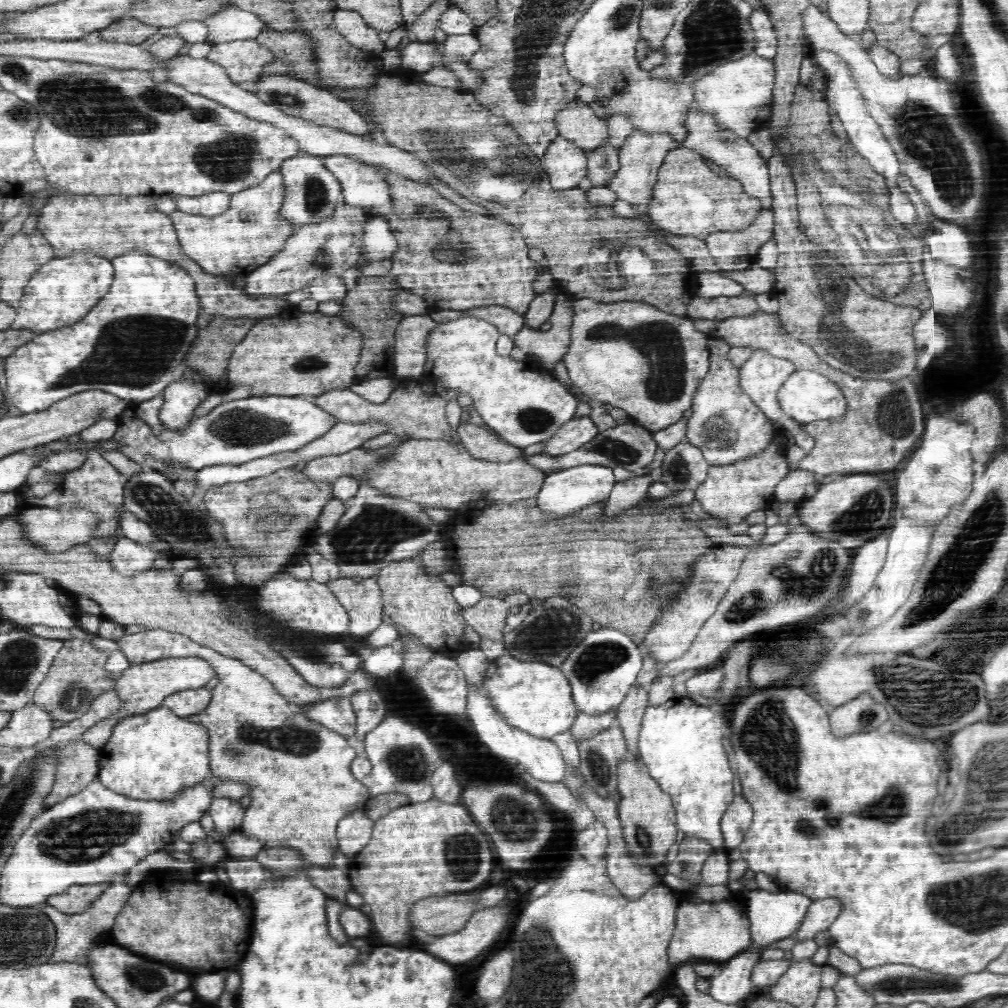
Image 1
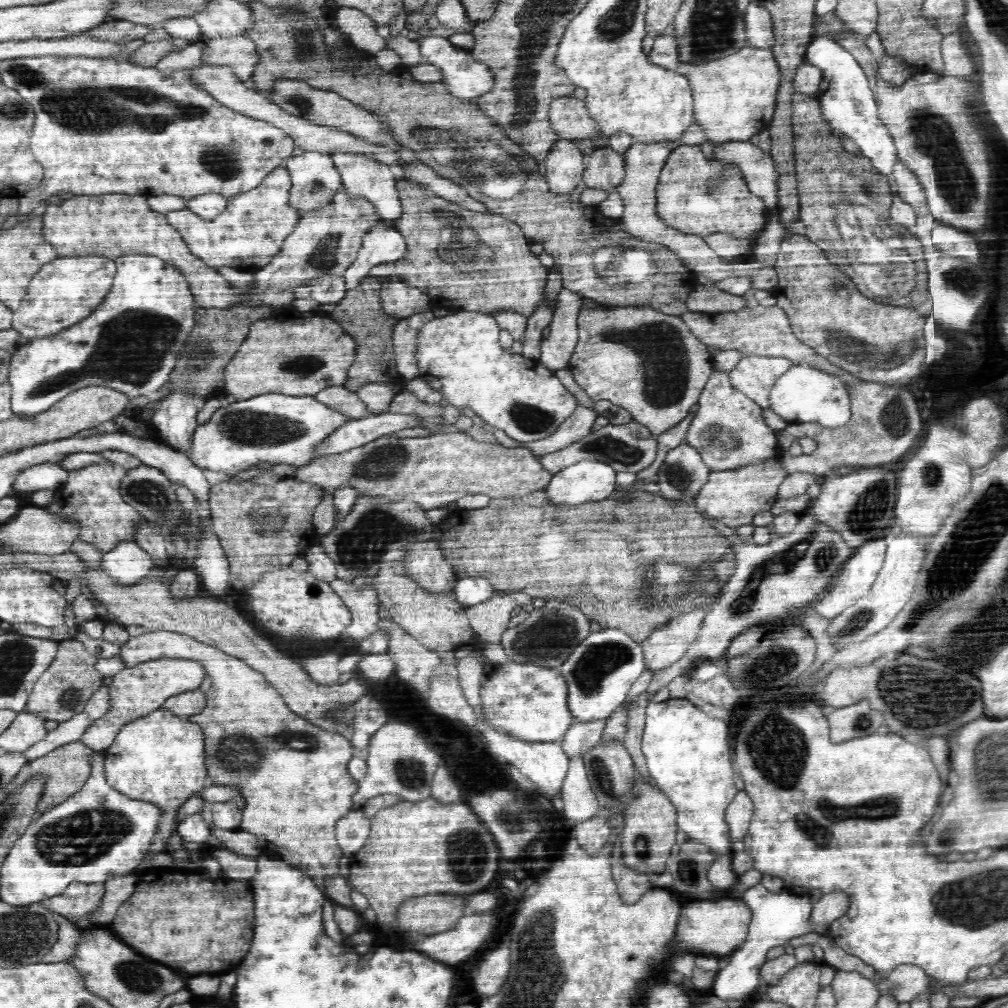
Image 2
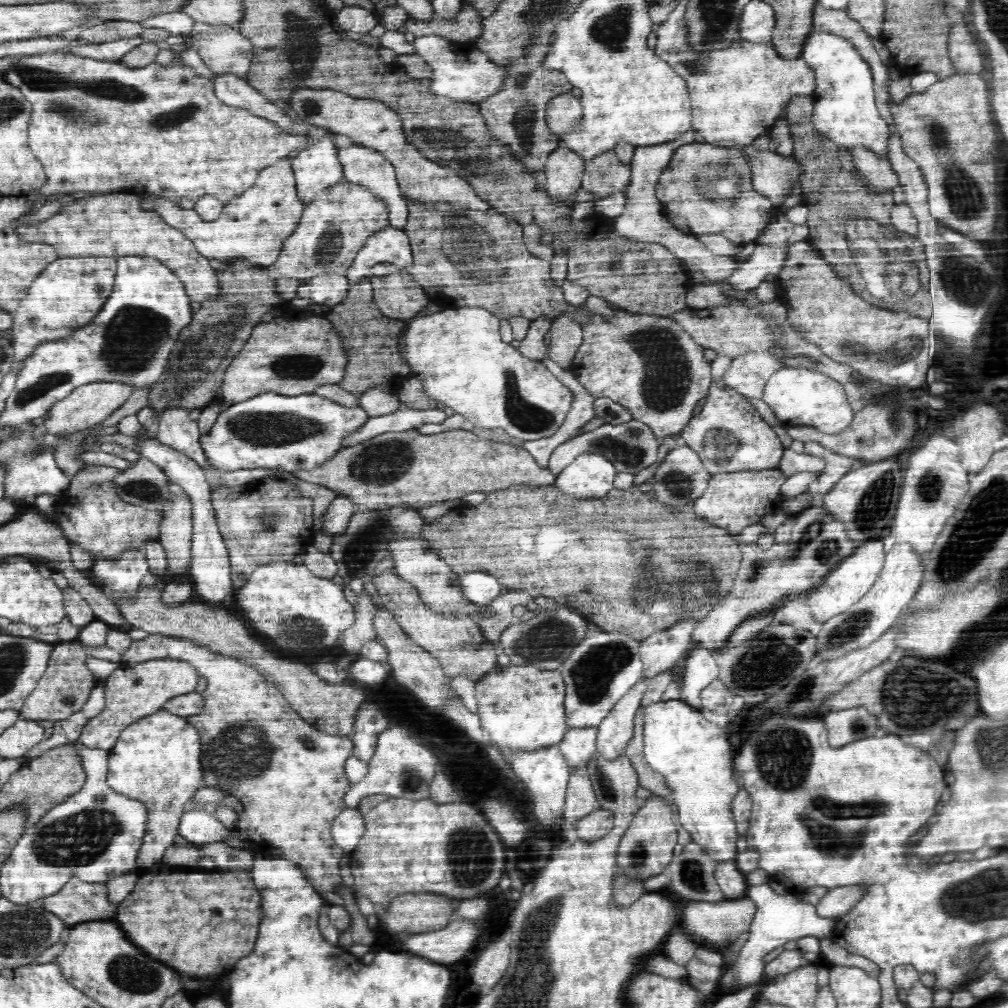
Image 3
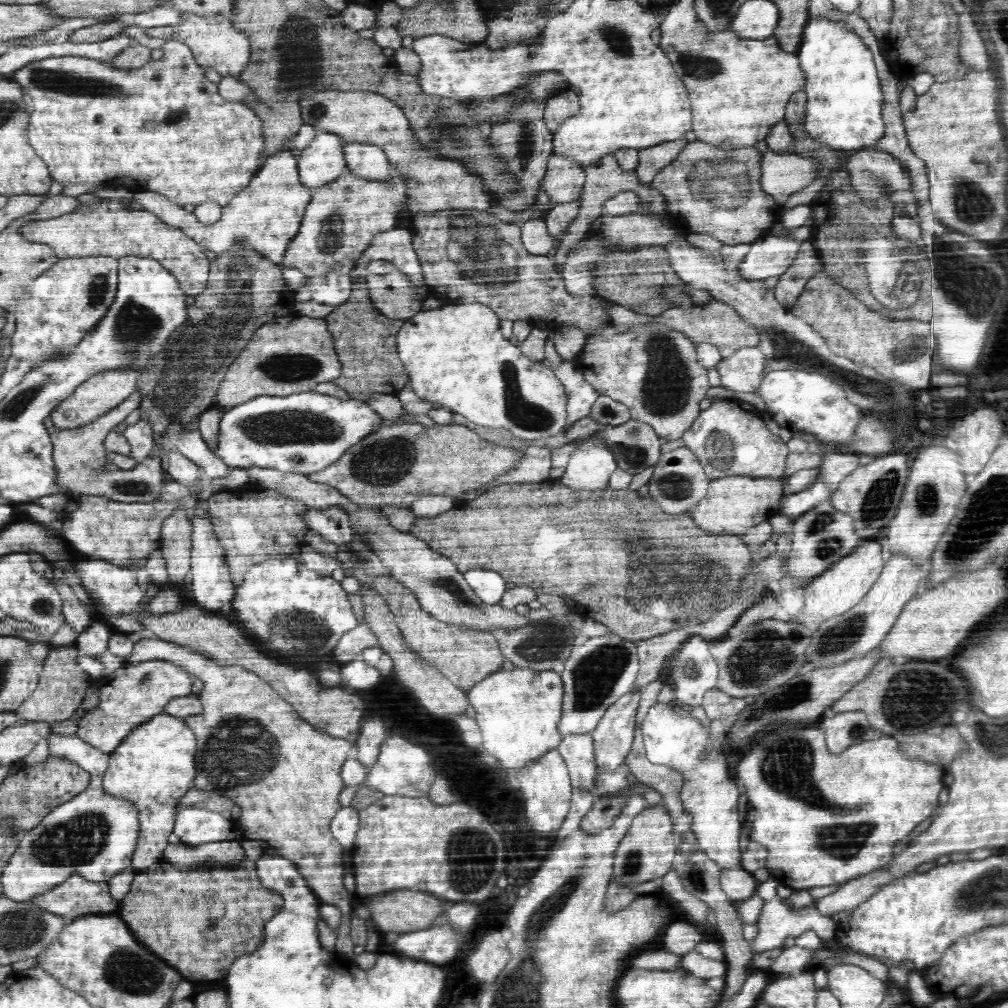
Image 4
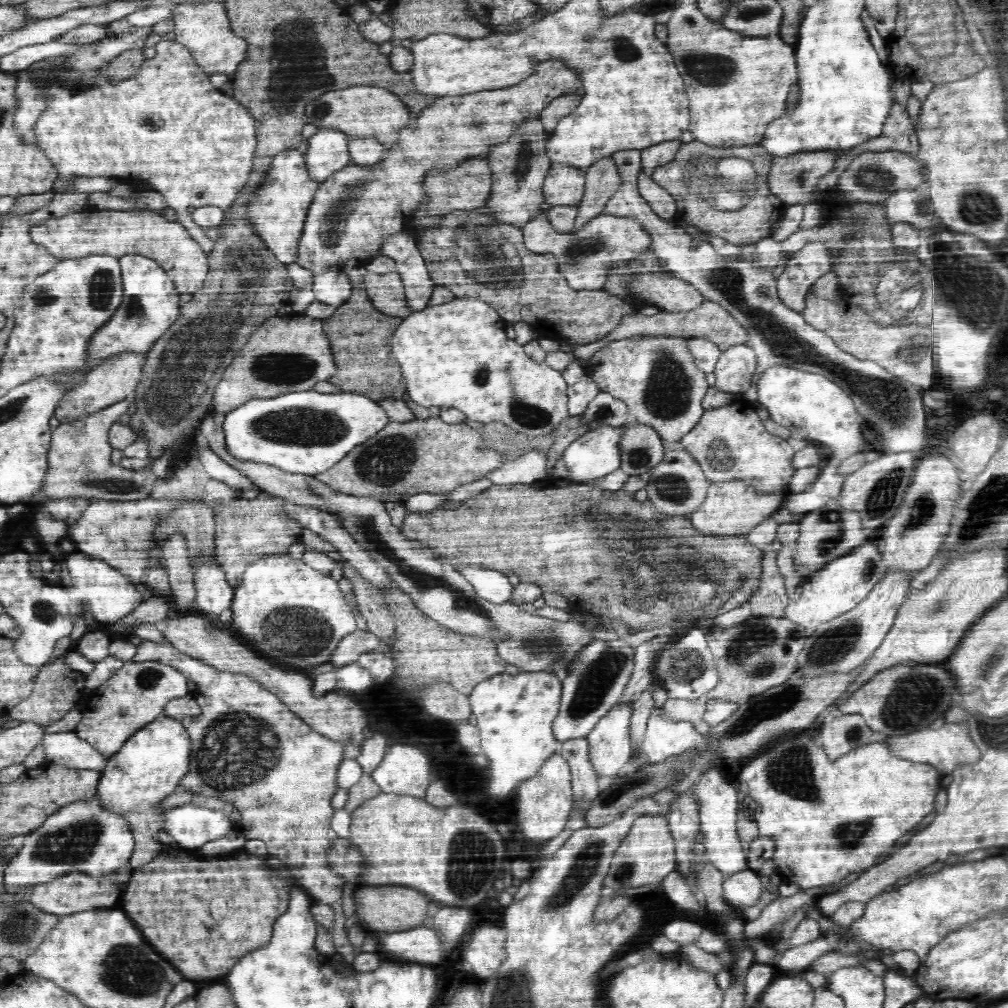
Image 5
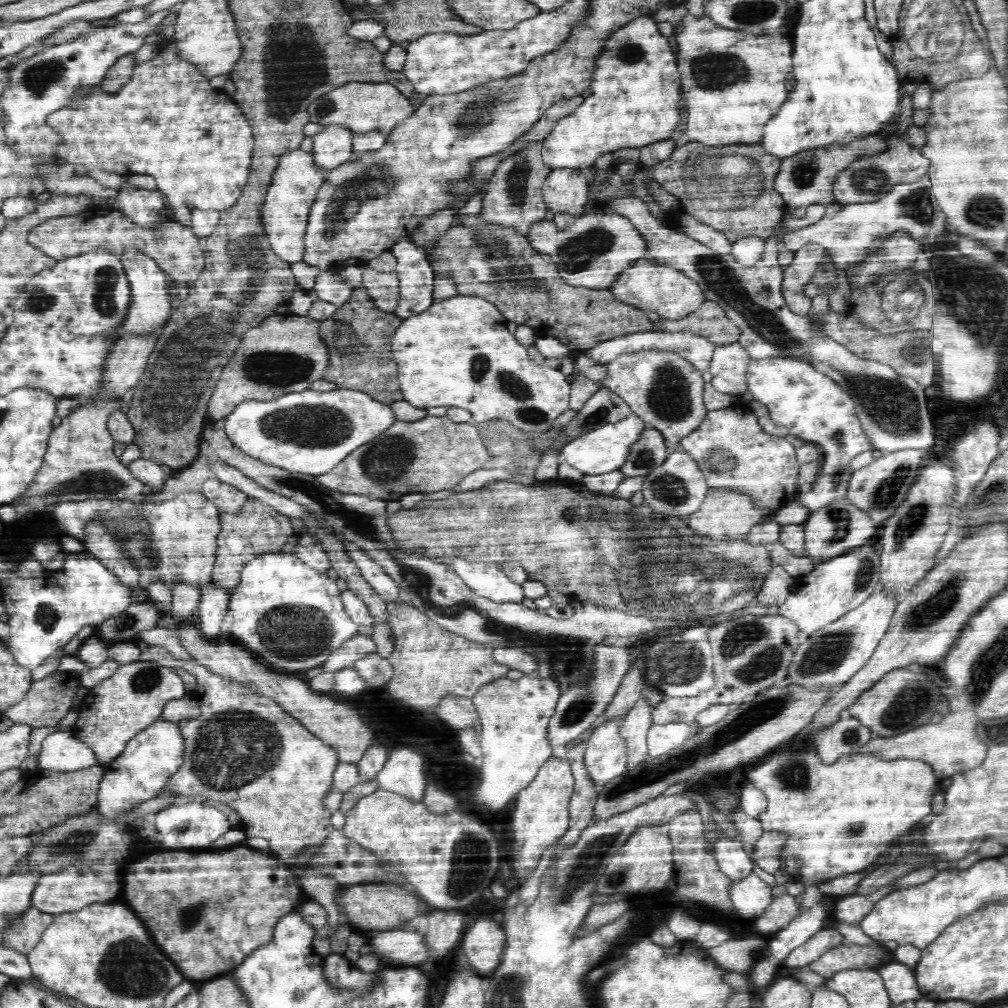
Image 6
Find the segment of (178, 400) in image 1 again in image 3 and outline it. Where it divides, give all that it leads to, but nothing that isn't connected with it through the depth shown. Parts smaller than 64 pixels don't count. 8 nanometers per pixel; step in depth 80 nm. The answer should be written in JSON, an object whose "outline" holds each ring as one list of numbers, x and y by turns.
{"outline":[[170,409,165,412,156,425,155,438,158,442,184,453,203,469,210,469,211,472,221,472,207,463,206,455,199,443,201,432,198,423,192,420,188,411]]}

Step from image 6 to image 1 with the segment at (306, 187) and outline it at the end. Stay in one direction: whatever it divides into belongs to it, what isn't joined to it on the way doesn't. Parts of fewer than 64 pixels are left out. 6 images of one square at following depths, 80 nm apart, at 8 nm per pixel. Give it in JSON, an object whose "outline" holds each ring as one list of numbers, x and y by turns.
{"outline":[[274,171,261,183,231,195,230,208,214,218,178,209,169,217,176,227,181,247,190,259,200,263,208,274,234,280,238,276,247,277,254,269,265,265,293,234,292,221,280,213,284,200,284,175,281,171]]}

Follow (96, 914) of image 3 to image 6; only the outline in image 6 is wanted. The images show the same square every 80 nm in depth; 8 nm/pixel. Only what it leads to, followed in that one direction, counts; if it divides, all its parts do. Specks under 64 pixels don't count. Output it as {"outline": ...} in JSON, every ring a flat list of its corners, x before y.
{"outline":[[68,867,40,876,38,884,34,888,31,905,41,912,58,915,66,911,80,910,80,908,88,906,90,902,110,902,112,898,118,896,118,892,120,892,118,882,108,882,108,880,100,878,94,871,80,872,76,868]]}

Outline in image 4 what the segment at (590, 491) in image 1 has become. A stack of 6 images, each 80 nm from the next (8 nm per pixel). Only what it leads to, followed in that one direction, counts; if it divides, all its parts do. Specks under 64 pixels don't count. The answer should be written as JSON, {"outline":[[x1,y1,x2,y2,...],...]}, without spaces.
{"outline":[[601,435,582,439,574,454,570,454,564,476,558,483,574,490,606,490,617,468,617,459]]}

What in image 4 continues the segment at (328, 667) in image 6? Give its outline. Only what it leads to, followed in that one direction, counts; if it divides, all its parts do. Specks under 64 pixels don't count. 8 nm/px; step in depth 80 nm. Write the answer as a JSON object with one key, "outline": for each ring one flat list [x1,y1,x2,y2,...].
{"outline":[[364,621,345,632,334,649,334,655,338,664,345,664,358,660,364,649,378,647,378,637,370,630,370,626]]}

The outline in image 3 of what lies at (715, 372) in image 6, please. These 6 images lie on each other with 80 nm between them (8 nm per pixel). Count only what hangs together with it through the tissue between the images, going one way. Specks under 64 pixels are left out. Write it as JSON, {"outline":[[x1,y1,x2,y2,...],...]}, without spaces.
{"outline":[[749,353,738,356,724,374,728,387,750,398,763,400,764,386,783,363,770,353]]}

